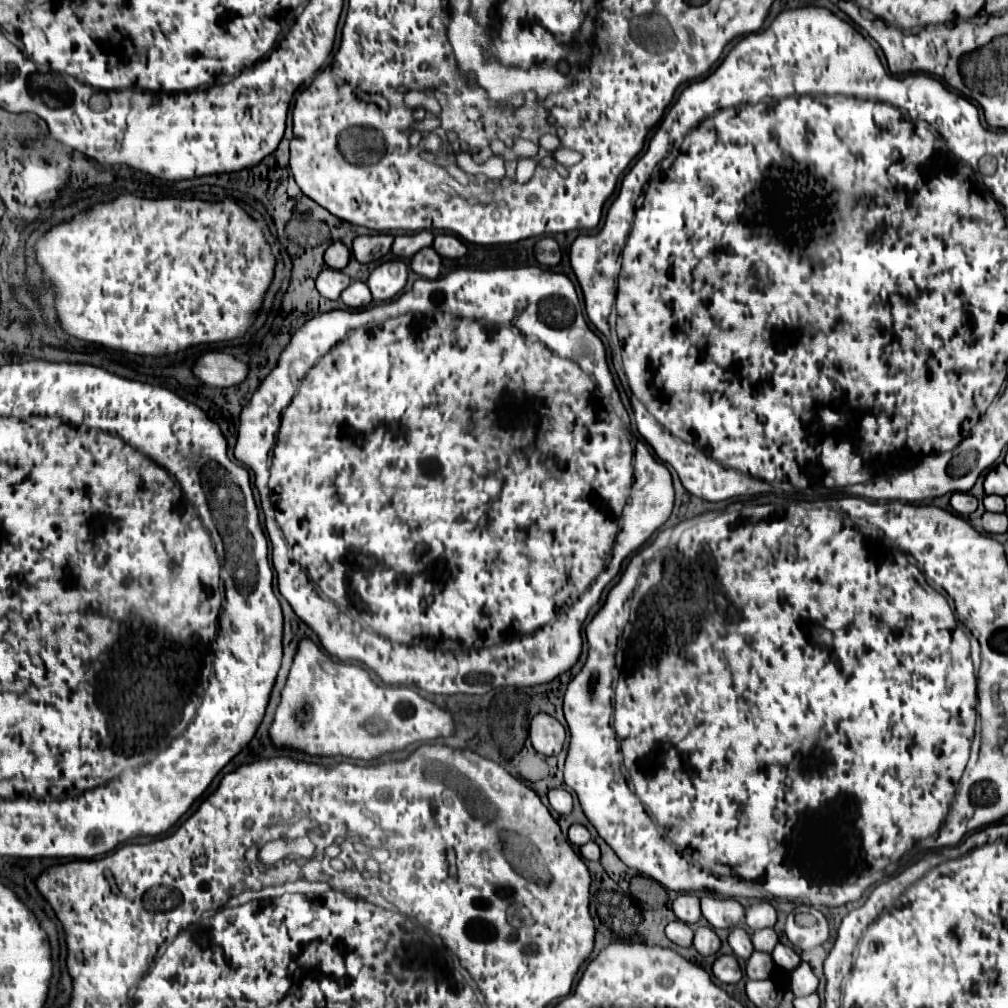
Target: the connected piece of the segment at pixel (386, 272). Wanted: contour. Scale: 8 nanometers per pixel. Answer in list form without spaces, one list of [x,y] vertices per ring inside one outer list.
[[[388,260],[374,268],[374,272],[368,278],[368,286],[376,302],[386,302],[396,298],[404,290],[406,280],[408,266],[402,260]]]

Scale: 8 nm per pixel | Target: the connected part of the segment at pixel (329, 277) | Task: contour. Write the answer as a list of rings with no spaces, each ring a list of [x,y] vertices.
[[[324,268],[320,272],[320,276],[316,278],[316,288],[318,292],[328,298],[328,300],[338,300],[342,290],[350,284],[350,278],[340,272],[340,270],[332,270],[332,268]]]

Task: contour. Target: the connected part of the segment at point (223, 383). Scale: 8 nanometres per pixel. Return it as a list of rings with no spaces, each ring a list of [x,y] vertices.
[[[206,352],[196,362],[194,374],[208,386],[230,388],[248,378],[248,364],[224,352]]]

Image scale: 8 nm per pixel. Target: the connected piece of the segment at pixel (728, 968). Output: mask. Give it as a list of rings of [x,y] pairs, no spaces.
[[[720,956],[716,958],[716,962],[712,964],[712,972],[714,976],[720,980],[720,982],[726,982],[726,984],[736,984],[740,978],[742,978],[742,970],[738,972],[738,962],[734,956]]]

